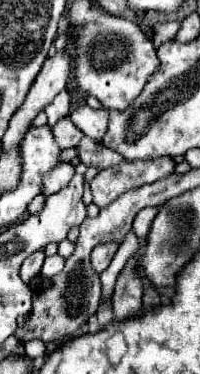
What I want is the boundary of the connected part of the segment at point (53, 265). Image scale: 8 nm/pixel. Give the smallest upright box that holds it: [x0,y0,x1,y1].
[42,253,66,277]

